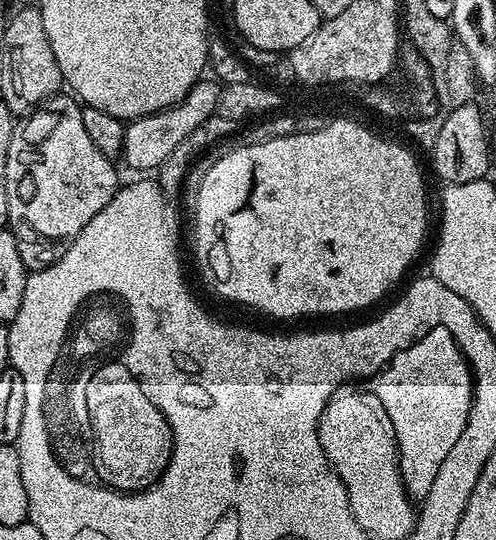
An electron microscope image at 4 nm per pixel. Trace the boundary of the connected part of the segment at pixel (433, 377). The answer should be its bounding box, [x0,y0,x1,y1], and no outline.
[373,326,473,501]

